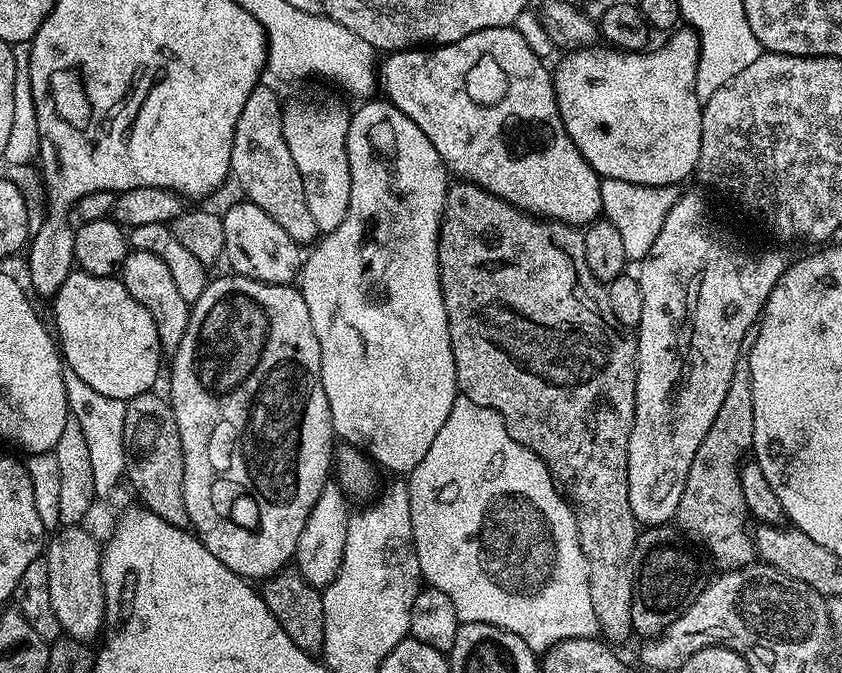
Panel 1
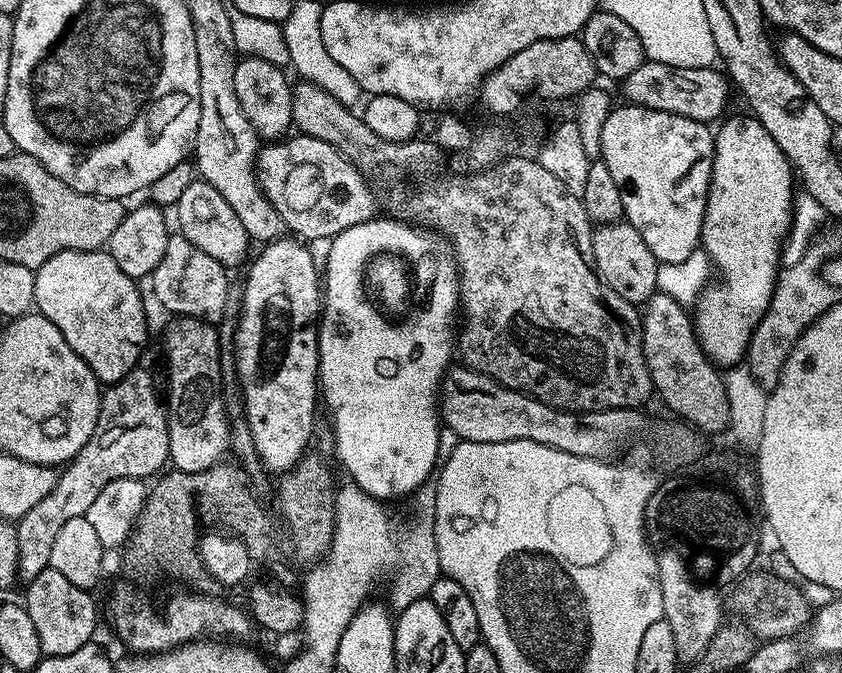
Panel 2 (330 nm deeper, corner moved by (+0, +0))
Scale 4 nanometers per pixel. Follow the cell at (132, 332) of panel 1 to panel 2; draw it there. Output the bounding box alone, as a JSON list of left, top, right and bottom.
[35,251,148,385]

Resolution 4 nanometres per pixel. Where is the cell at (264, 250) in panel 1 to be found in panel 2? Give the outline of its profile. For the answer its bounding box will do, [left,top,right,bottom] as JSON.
[174,178,250,269]

